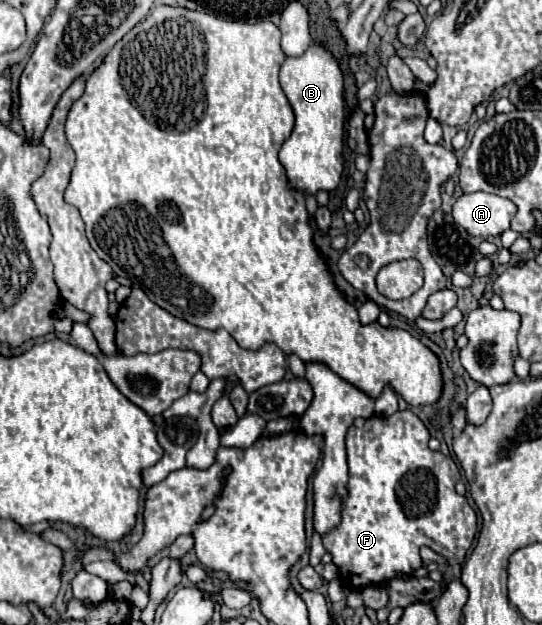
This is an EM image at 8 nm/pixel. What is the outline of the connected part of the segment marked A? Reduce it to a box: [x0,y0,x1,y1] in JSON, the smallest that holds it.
[452,193,516,237]

